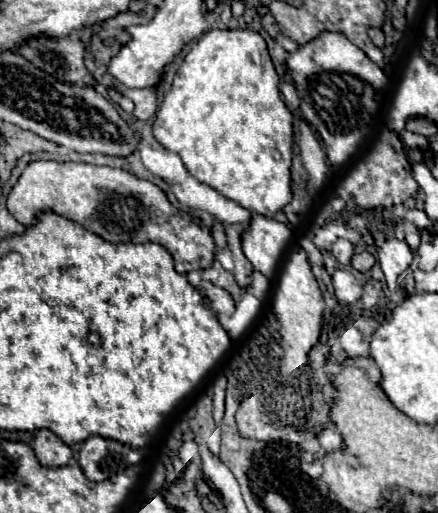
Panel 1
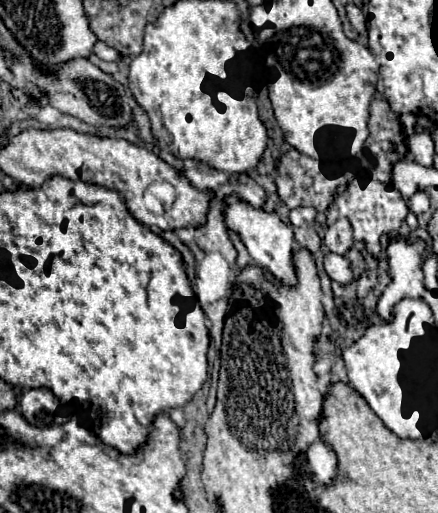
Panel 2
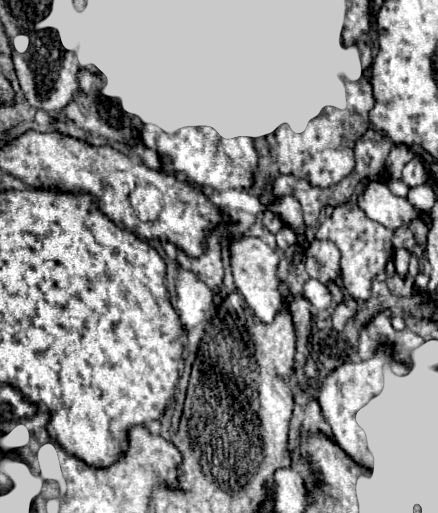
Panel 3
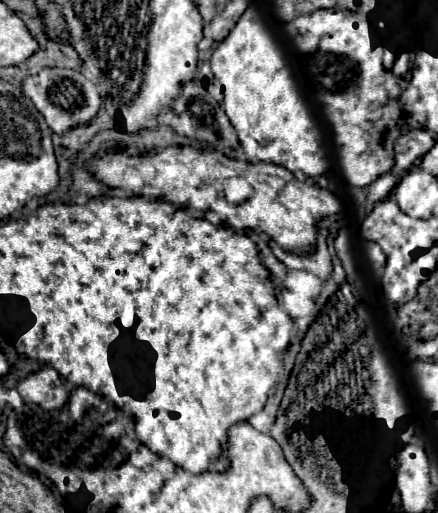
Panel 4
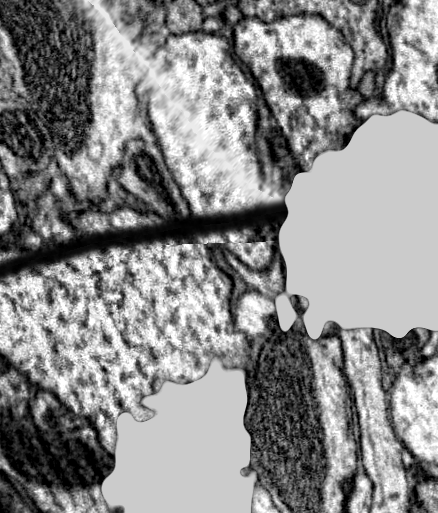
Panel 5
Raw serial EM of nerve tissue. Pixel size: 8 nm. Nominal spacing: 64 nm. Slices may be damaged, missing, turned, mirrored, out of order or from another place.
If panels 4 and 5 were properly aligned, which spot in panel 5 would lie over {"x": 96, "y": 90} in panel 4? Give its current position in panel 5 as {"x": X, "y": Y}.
{"x": 43, "y": 129}

